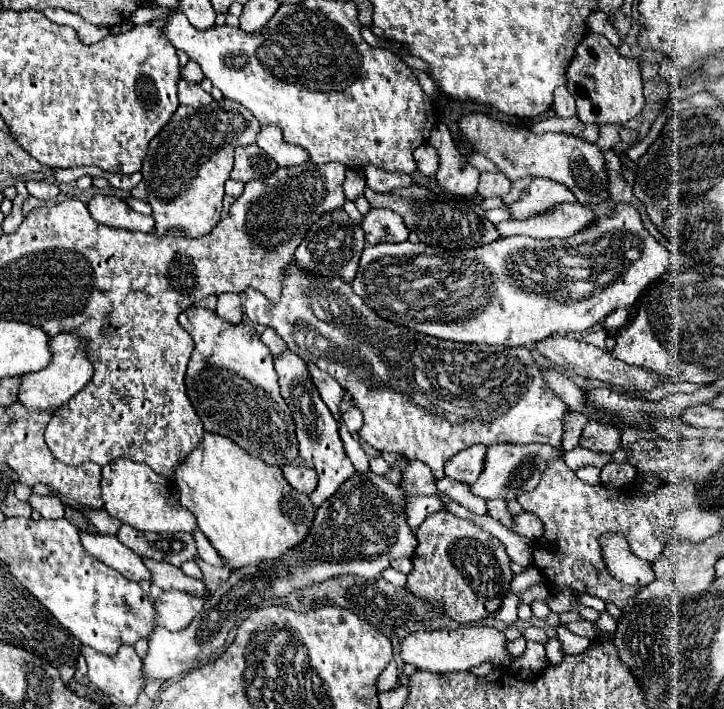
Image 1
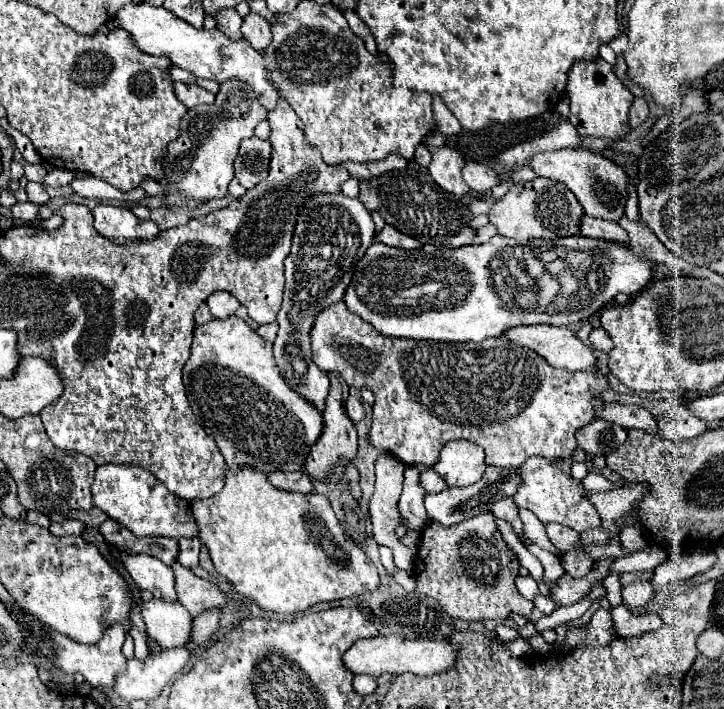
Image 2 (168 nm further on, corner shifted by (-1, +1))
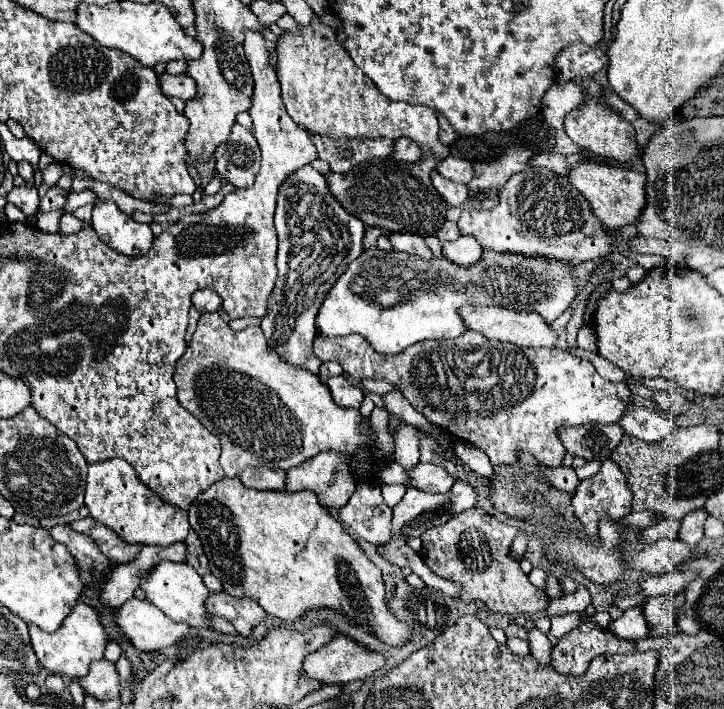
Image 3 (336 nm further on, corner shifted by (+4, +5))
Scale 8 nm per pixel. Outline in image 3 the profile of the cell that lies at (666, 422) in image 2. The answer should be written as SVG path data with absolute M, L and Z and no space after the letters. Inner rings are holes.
M633 408L625 412L623 418L619 420L619 426L623 428L625 434L639 438L643 442L657 442L677 428L663 414L647 408Z

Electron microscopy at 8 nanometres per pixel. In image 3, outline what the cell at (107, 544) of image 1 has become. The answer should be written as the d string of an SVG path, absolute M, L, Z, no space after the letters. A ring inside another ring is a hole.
M163 562L159 566L155 566L149 576L147 582L143 584L143 592L147 594L149 602L153 602L157 608L161 608L171 620L175 622L187 622L189 626L195 628L211 628L211 614L205 608L209 590L203 584L201 576L193 570L193 566L189 564L175 564L175 562Z

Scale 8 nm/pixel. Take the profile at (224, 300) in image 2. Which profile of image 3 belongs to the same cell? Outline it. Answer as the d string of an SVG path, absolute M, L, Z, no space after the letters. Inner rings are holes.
M197 290L197 292L193 292L193 294L191 294L191 304L195 306L195 310L197 310L199 314L221 310L219 294L213 292L213 290Z

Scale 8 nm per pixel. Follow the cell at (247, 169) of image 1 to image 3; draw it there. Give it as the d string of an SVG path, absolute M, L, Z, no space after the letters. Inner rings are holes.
M235 124L229 138L215 150L215 168L219 176L231 182L235 188L253 186L259 172L259 162L261 150L257 140L241 124Z

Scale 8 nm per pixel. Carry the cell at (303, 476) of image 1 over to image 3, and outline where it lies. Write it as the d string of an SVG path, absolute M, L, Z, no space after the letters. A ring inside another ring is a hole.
M245 468L239 474L239 480L247 488L257 488L257 490L283 490L285 472L269 470L269 468Z

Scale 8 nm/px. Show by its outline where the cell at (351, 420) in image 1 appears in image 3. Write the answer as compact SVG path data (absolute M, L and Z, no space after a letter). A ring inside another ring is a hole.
M331 376L327 380L327 386L333 394L335 404L345 406L345 408L359 408L363 402L363 390L353 386L345 376Z

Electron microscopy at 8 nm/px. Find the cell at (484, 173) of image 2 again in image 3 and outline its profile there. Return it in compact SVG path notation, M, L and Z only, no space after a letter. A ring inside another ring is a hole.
M449 156L449 158L441 160L435 166L435 172L439 172L441 176L445 176L447 180L467 184L471 180L471 162L461 160L461 158L455 158L455 156Z

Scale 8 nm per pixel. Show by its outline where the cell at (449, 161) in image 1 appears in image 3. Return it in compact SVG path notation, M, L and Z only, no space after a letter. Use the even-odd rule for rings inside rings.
M437 172L431 174L431 182L435 186L435 190L441 194L441 198L449 204L449 206L463 206L467 202L467 186L459 184L459 182L449 182L447 178L439 176Z

